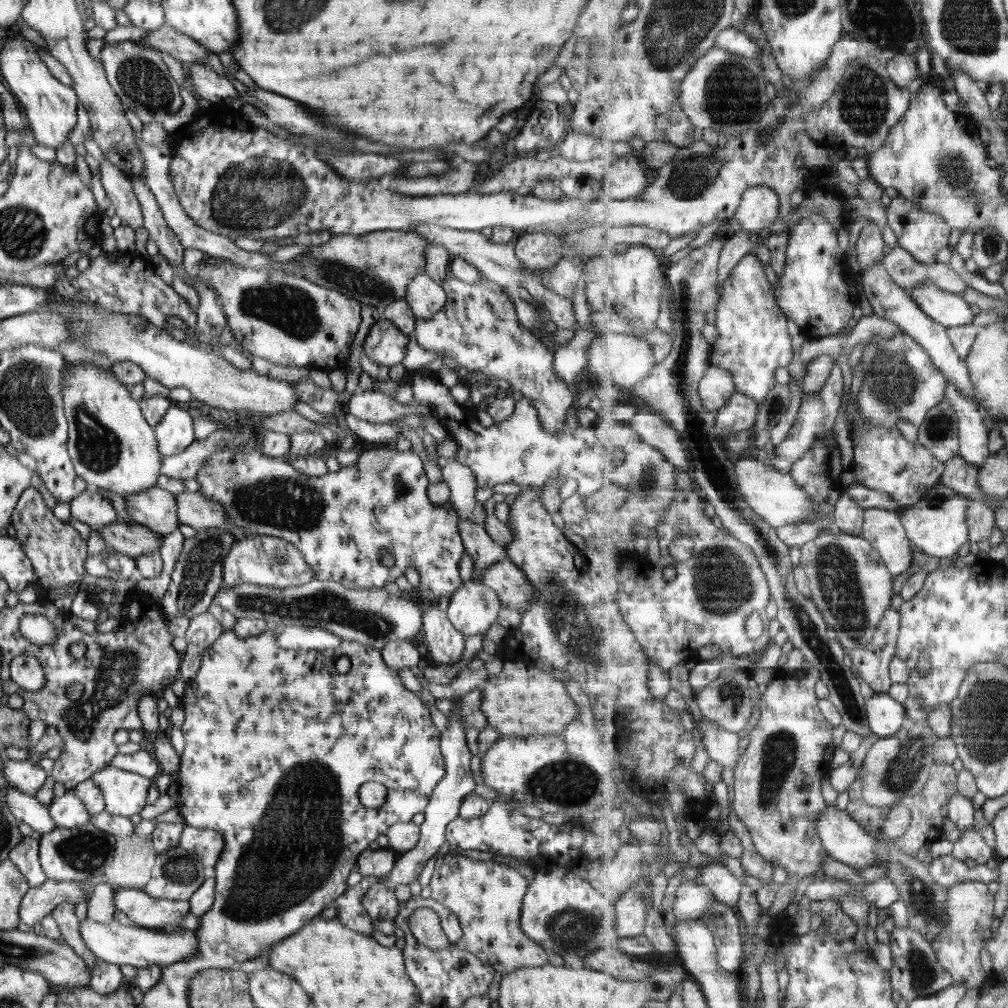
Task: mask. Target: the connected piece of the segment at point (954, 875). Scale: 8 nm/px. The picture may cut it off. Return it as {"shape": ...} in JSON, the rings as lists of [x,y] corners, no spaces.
{"shape":[[[952,855],[934,857],[931,871],[935,880],[948,887],[966,881],[1000,883],[1002,880],[1002,873],[998,868],[990,868],[984,863],[978,863],[975,867],[968,866],[965,860]]]}

